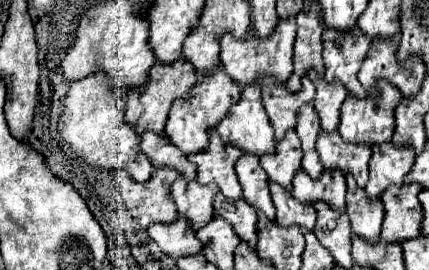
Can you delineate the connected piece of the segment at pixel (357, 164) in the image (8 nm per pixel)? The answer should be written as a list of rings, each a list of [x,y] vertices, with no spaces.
[[[319,131],[317,151],[323,167],[353,173],[359,187],[367,185],[367,163],[371,159],[371,147],[363,147],[363,143],[343,143],[339,131],[331,131],[331,135]]]

